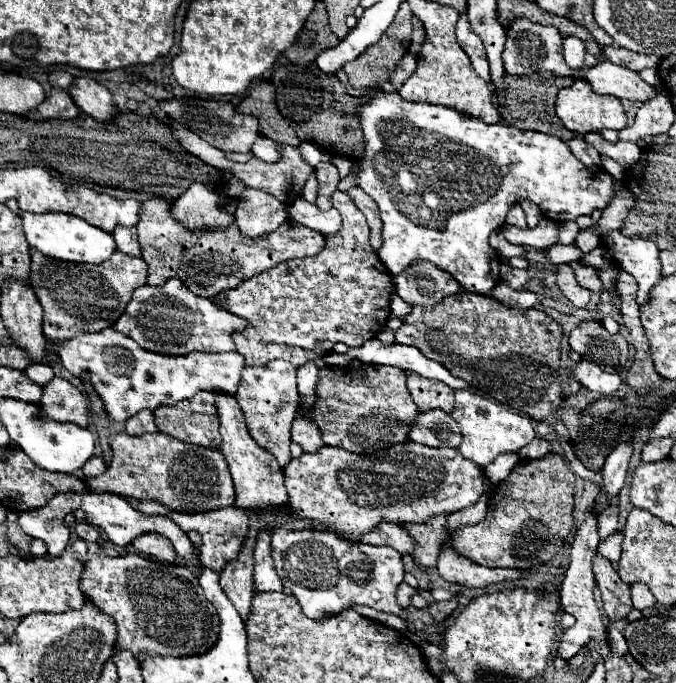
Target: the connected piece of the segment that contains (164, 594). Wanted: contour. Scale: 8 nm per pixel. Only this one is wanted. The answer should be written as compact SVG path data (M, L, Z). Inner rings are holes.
M138 554L124 556L100 556L92 558L84 564L82 572L82 594L90 604L94 604L100 612L114 618L118 626L118 636L114 642L114 652L128 650L134 656L138 654L156 654L156 656L192 656L206 652L214 646L218 638L218 614L214 606L206 600L198 576L186 566L166 566L160 562L152 562Z

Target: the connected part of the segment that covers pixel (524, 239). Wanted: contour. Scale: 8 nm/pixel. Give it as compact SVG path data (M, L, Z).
M542 218L536 228L520 230L514 226L502 226L502 232L510 244L526 244L540 250L558 244L558 224L548 218Z

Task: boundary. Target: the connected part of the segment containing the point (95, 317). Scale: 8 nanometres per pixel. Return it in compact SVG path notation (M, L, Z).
M32 250L30 280L44 308L44 336L54 344L62 344L78 334L110 328L122 316L132 292L146 284L146 268L144 260L126 256L118 250L106 264L98 266L62 262Z

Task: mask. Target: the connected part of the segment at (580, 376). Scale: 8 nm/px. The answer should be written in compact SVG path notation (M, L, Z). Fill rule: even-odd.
M582 360L578 364L574 364L568 374L572 374L580 384L584 384L589 391L598 392L602 395L609 396L614 394L622 382L620 374L612 374L612 372L604 372L600 370L596 364Z

